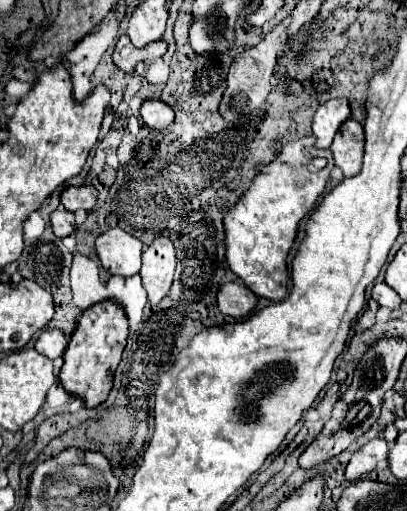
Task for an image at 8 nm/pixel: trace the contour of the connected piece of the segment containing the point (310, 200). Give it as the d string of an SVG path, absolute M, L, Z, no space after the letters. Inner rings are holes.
M297 139L283 145L281 153L251 183L247 193L225 215L227 263L243 283L259 297L281 301L287 295L289 271L287 257L295 243L299 223L317 209L317 201L325 191L333 169L331 151L315 147L315 139ZM311 159L327 159L323 169L311 165Z

